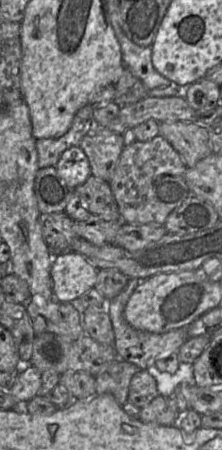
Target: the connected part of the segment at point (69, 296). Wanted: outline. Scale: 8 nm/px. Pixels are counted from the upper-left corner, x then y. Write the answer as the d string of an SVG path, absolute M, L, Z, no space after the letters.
M78 252L55 255L50 271L54 299L71 302L81 297L94 288L98 270Z

